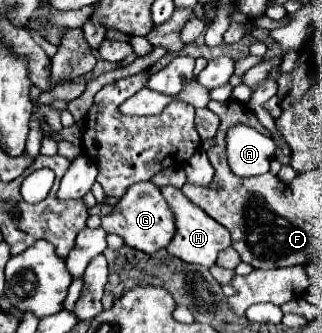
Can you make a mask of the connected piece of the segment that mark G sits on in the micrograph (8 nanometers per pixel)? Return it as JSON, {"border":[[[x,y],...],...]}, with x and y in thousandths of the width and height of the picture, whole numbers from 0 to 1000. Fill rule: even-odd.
{"border":[[[429,547],[410,553],[391,583],[360,607],[360,619],[348,625],[342,643],[317,649],[317,685],[335,703],[360,703],[385,721],[391,739],[441,751],[453,763],[478,763],[497,745],[516,745],[522,727],[540,709],[540,649],[509,601],[509,589],[497,583],[497,565],[478,559],[472,547]]]}

